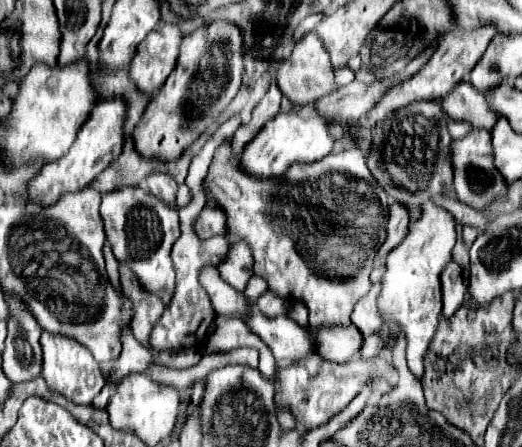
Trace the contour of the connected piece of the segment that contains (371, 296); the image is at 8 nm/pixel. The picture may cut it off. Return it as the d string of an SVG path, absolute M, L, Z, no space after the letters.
M382 284L372 286L372 290L356 304L356 308L352 312L352 322L354 322L354 326L360 328L360 332L364 336L370 336L384 326L382 314L378 314L378 294L380 294L380 290L382 290Z

